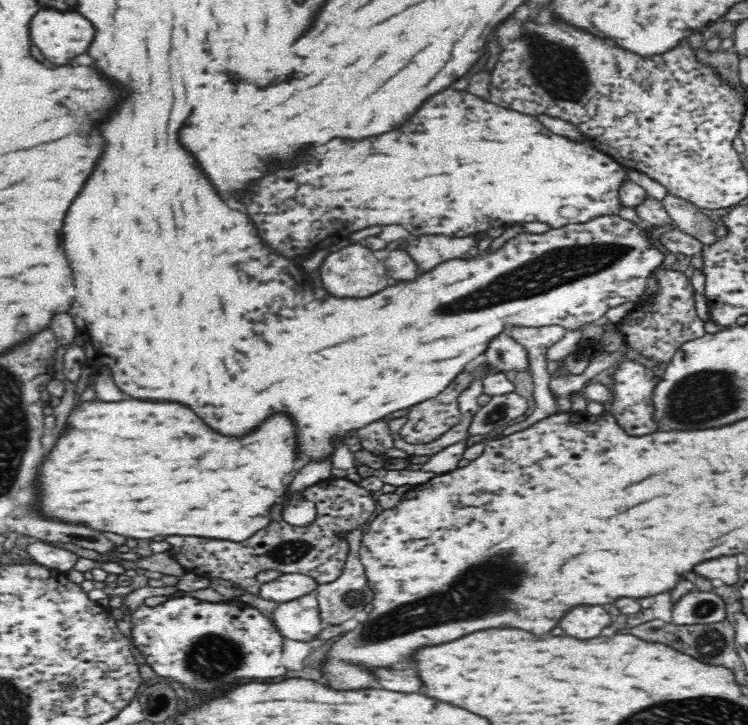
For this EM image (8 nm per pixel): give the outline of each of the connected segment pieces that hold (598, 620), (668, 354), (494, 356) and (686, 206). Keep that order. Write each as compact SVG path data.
M576 606L568 610L566 616L562 616L560 628L568 636L588 640L588 638L596 638L600 630L610 626L610 622L612 622L610 614L602 606Z
M658 269L652 277L656 281L657 290L648 300L639 300L634 304L633 311L626 313L617 323L616 331L620 334L626 351L639 354L658 365L668 364L680 346L708 334L704 328L706 322L696 312L695 288L684 272Z
M506 334L496 336L488 346L482 359L492 369L506 374L507 372L530 372L530 357L522 345Z
M669 192L661 201L668 216L678 224L681 231L702 240L704 245L716 240L713 233L716 224L706 214L700 213L700 208L695 204Z

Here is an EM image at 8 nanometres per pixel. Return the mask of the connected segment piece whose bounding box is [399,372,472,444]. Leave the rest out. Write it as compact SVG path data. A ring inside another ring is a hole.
M462 372L440 396L416 404L408 409L407 421L399 432L412 444L426 444L450 432L460 422L458 396L468 388L472 375Z

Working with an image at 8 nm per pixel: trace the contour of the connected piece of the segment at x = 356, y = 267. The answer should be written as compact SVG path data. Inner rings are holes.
M352 244L346 246L338 252L332 252L322 268L320 268L320 276L324 282L324 288L338 298L346 298L346 296L354 296L354 298L364 298L364 296L372 296L380 290L374 288L384 288L386 286L386 278L384 278L384 266L380 262L374 260L374 252L360 246L360 244Z

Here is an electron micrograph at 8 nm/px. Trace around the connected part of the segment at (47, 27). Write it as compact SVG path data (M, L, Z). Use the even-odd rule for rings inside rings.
M58 10L36 12L36 16L33 16L28 24L28 30L30 31L30 42L36 48L40 48L40 52L58 66L68 64L72 58L84 54L94 36L94 28L84 16L76 12L58 12Z

